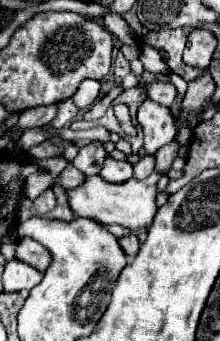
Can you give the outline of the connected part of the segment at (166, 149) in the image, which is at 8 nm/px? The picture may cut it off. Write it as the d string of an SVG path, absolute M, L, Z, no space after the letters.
M170 142L166 146L162 146L158 152L156 152L156 172L166 172L170 166L172 166L172 160L178 152L178 144L176 142Z

